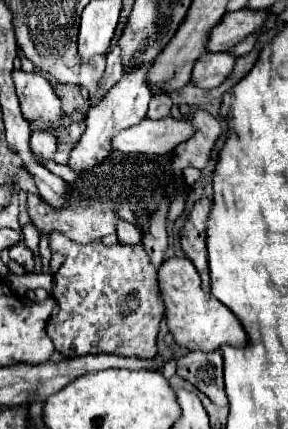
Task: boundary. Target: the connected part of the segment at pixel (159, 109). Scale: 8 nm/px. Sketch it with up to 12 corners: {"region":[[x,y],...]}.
{"region":[[166,90],[152,96],[146,116],[158,120],[170,114],[172,98]]}

